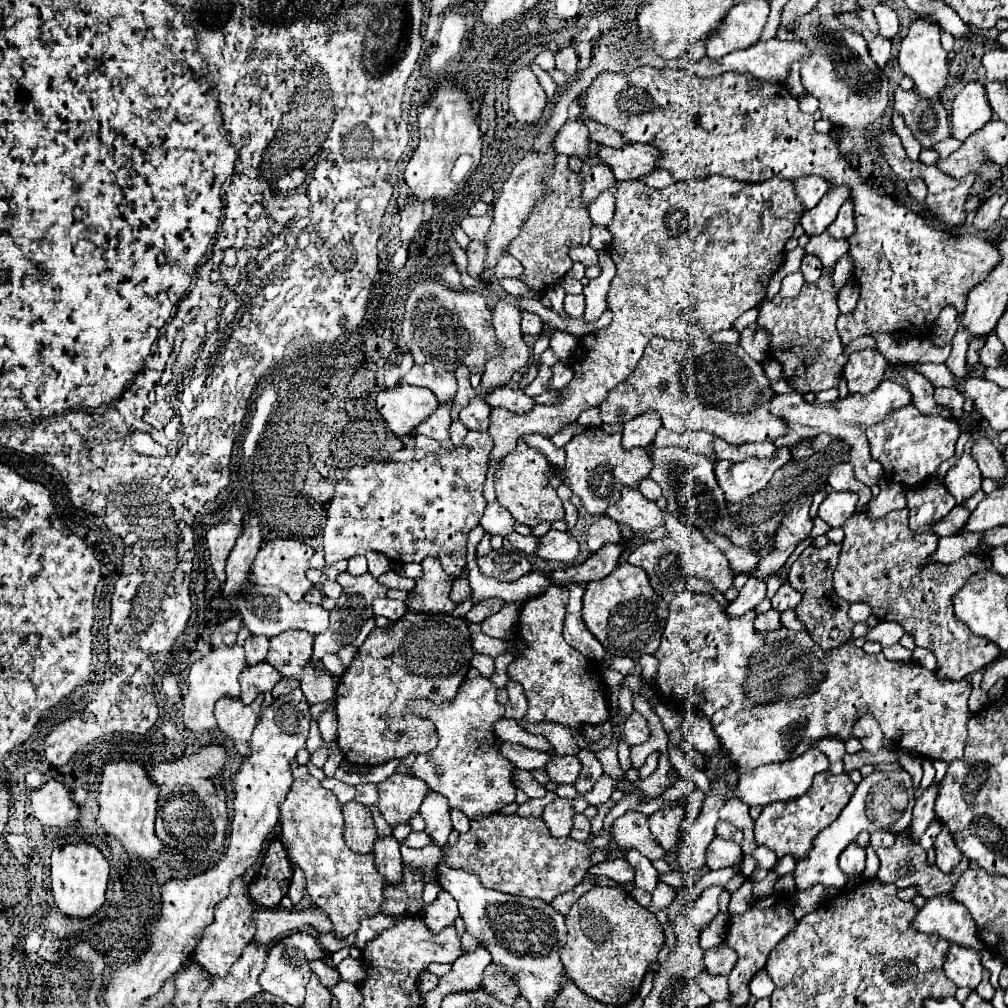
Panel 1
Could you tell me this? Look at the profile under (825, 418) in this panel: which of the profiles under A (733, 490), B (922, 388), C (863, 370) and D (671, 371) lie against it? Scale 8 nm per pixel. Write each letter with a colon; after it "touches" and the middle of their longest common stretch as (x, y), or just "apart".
A: touches (784, 445)
B: touches (911, 395)
C: touches (869, 391)
D: touches (777, 417)

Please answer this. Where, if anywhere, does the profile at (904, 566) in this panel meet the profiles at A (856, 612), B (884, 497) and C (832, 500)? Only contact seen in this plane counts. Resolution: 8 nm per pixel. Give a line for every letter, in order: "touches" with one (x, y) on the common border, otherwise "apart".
A: touches (864, 603)
B: touches (884, 514)
C: touches (847, 519)

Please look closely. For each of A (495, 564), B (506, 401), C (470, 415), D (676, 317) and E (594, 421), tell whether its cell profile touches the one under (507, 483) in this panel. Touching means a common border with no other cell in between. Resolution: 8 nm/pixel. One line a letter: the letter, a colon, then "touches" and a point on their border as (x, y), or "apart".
A: apart
B: apart
C: apart
D: touches (512, 449)
E: apart

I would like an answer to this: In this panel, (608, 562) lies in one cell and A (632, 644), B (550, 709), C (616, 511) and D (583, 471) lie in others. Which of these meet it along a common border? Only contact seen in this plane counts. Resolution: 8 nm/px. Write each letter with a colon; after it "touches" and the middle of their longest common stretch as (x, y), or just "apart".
A: touches (603, 577)
B: touches (558, 584)
C: apart
D: apart

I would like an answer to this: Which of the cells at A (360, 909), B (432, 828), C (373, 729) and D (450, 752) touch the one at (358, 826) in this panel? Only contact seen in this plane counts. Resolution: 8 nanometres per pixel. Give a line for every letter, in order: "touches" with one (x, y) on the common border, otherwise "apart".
A: touches (343, 837)
B: apart
C: apart
D: apart

